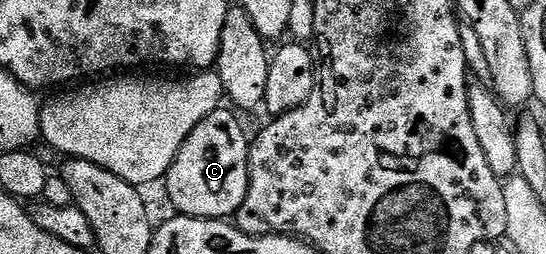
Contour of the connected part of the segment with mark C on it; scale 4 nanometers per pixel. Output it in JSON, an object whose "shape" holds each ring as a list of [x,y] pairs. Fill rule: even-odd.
{"shape":[[[220,109],[205,117],[189,133],[187,140],[181,145],[177,157],[171,168],[167,170],[165,184],[167,183],[167,199],[176,208],[180,215],[188,215],[194,219],[222,219],[230,220],[235,210],[241,205],[245,193],[249,189],[249,135],[243,132],[239,124],[240,116],[234,110]]]}

